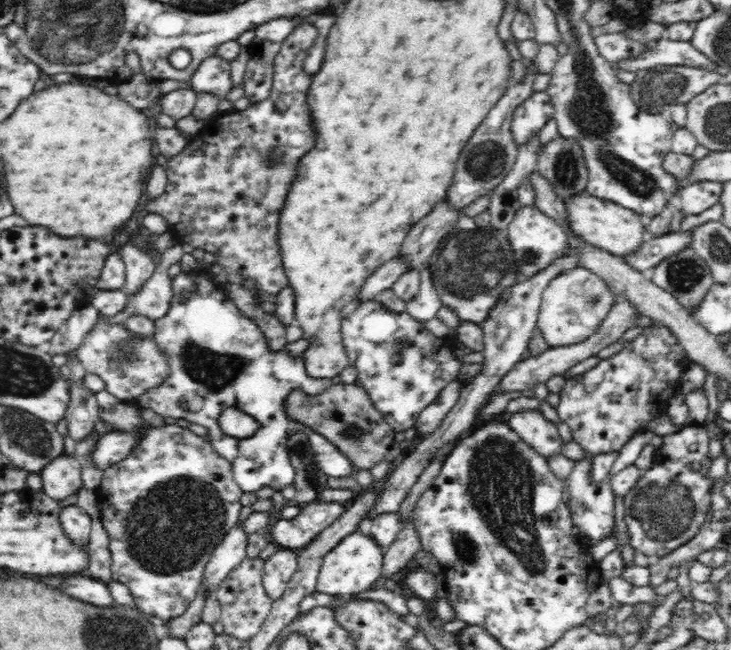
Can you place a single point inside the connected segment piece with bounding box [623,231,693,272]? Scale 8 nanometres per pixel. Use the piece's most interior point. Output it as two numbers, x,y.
654,249

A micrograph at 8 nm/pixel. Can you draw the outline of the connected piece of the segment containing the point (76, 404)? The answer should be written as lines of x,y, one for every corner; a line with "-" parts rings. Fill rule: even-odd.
70,382
71,400
66,410
65,419
69,436
76,443
84,441
95,432
99,411
96,394
88,389
84,382
81,384

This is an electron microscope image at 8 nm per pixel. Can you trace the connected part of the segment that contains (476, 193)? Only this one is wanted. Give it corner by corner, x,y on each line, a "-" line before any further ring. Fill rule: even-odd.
533,62
534,69
528,71
526,79
522,83
506,88
498,104
488,112
486,120
474,130
468,142
463,146
462,152
457,160
456,170
451,185
448,187
447,201
455,210
464,210
466,206
472,204
476,198
486,196
500,184
504,178
512,171
516,156
518,154
517,144
511,131
511,122
516,108
530,98
533,93
533,80
538,74
537,66

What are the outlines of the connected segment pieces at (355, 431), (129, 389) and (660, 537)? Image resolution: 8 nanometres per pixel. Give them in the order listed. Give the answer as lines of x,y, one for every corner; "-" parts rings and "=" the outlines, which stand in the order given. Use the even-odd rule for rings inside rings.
333,384
318,396
304,396
300,390
294,390
287,398
286,408
288,416
291,416
294,422
307,427
309,431
314,430
335,444
338,451
350,458
351,465
357,471
371,469
382,460
391,463
396,458
403,458
402,450
394,440
395,431
373,406
366,389
357,384
=
101,317
84,336
76,352
86,373
100,376
105,389
120,402
136,403
145,390
158,386
169,374
164,353
157,348
152,336
136,337
134,333
129,334
123,324
106,323
=
686,424
673,434
663,436
662,446
657,448
654,462
648,472
642,472
636,486
628,491
624,496
624,506
626,507
624,519
626,519
628,544
635,549
638,554
645,554
651,560
656,560
672,550
680,548
692,540
698,532
700,526
705,524
712,500
713,492
712,480
708,472
712,466
710,459
710,430
704,424

